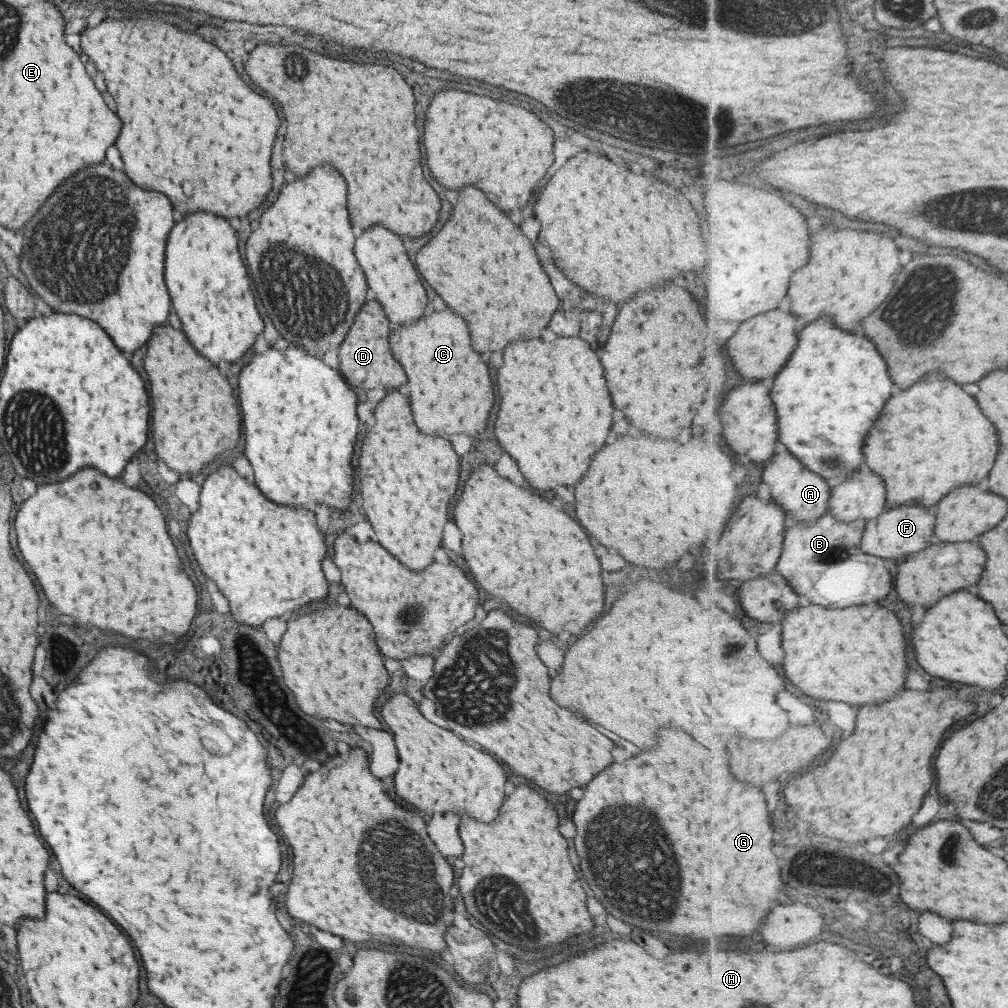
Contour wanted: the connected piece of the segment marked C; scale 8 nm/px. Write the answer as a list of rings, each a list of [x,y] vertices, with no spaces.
[[[444,310],[432,312],[412,326],[396,326],[390,348],[408,376],[412,414],[420,432],[476,436],[486,428],[494,406],[494,384],[488,366],[472,350],[468,326],[460,316]]]

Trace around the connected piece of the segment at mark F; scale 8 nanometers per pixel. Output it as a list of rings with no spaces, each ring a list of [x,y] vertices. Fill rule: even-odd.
[[[889,508],[885,510],[884,516],[872,518],[868,522],[867,532],[863,540],[863,548],[874,556],[882,558],[894,558],[897,561],[902,558],[922,552],[937,542],[937,514],[930,512],[928,508]]]

